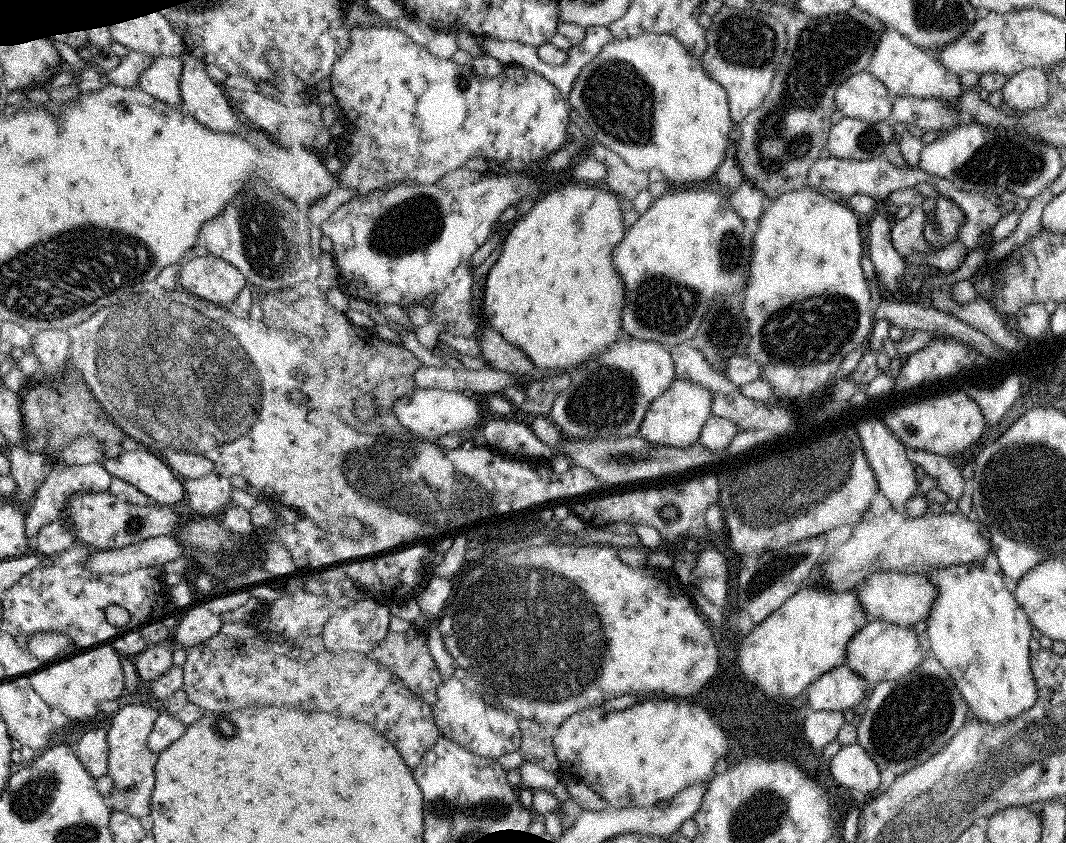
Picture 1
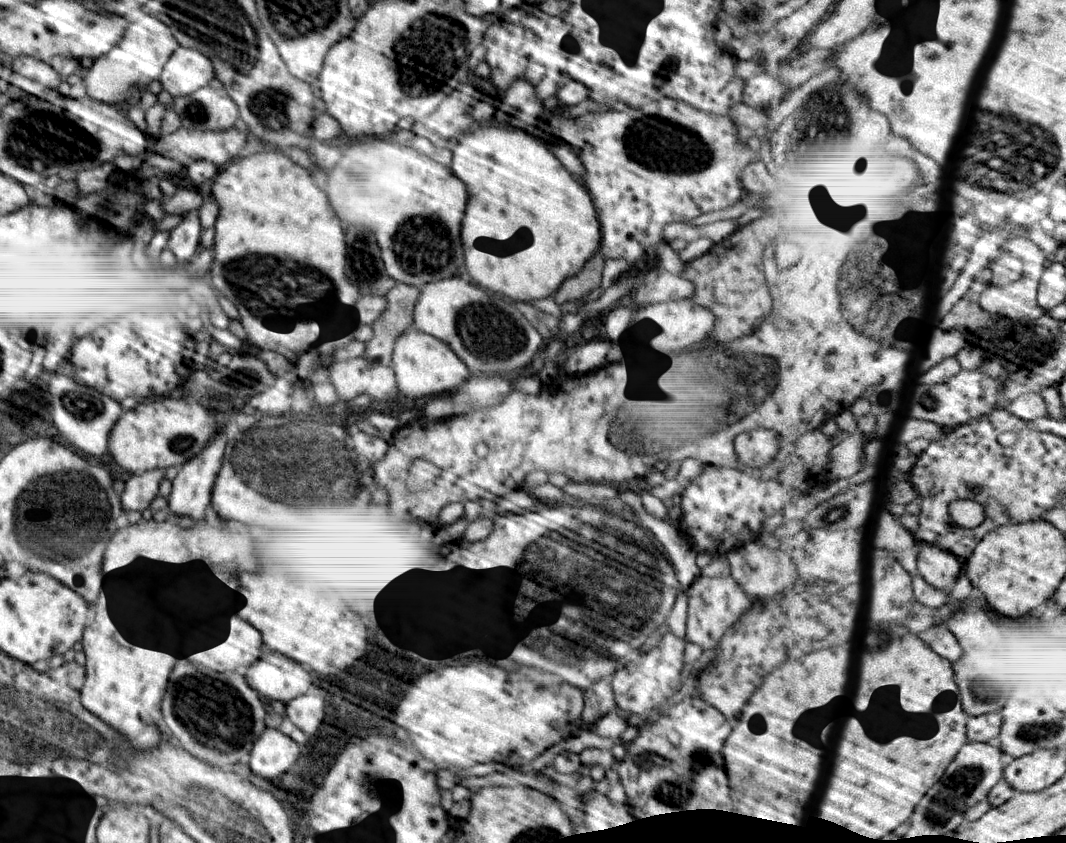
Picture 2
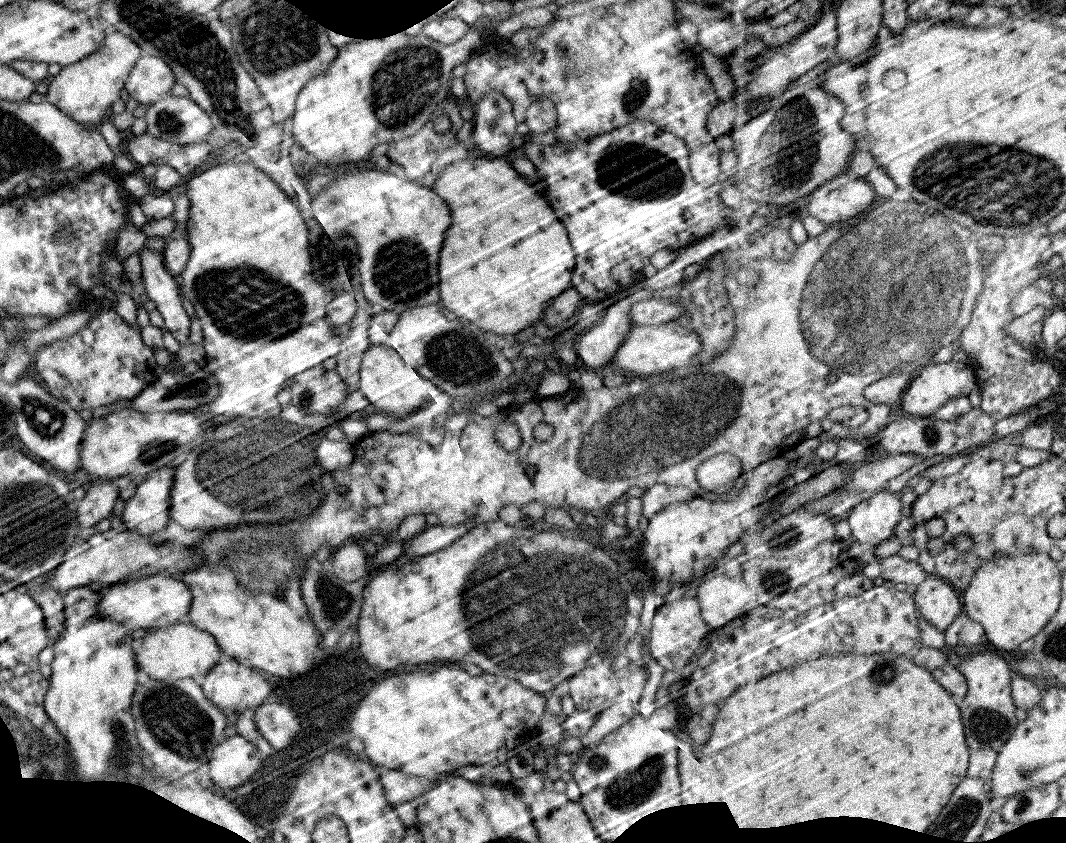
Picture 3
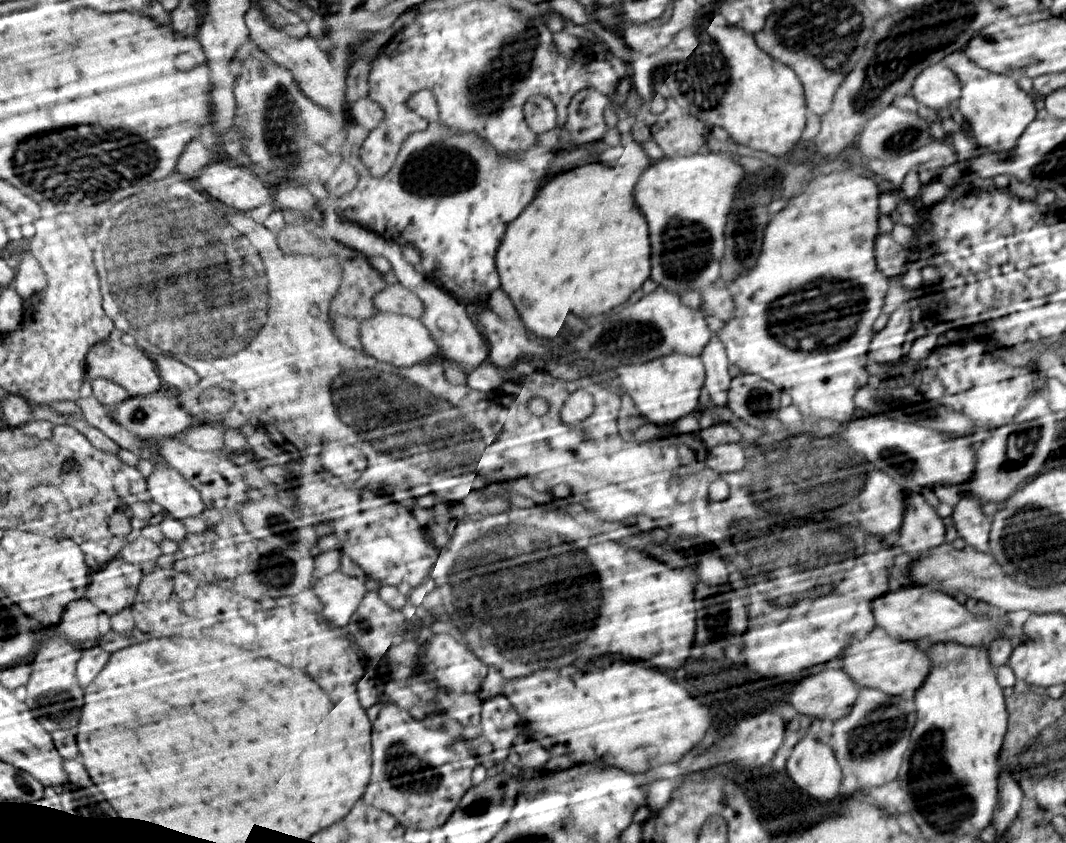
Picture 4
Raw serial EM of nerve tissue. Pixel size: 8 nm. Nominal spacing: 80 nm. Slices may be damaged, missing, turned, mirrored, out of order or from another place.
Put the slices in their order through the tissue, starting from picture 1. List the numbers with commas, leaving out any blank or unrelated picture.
1, 2, 3, 4

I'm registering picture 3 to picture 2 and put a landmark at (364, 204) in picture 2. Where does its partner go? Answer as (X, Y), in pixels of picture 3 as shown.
(342, 232)

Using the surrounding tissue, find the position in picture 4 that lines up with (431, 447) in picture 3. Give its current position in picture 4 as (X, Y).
(632, 444)

